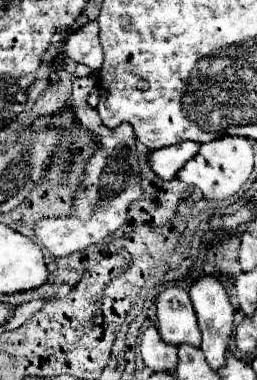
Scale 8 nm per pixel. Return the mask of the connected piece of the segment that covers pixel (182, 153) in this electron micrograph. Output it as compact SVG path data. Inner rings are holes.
M181 142L181 144L165 146L151 152L149 162L153 172L163 180L175 178L177 170L181 170L181 166L185 166L185 162L193 158L193 154L197 154L199 146L201 146L199 142Z

